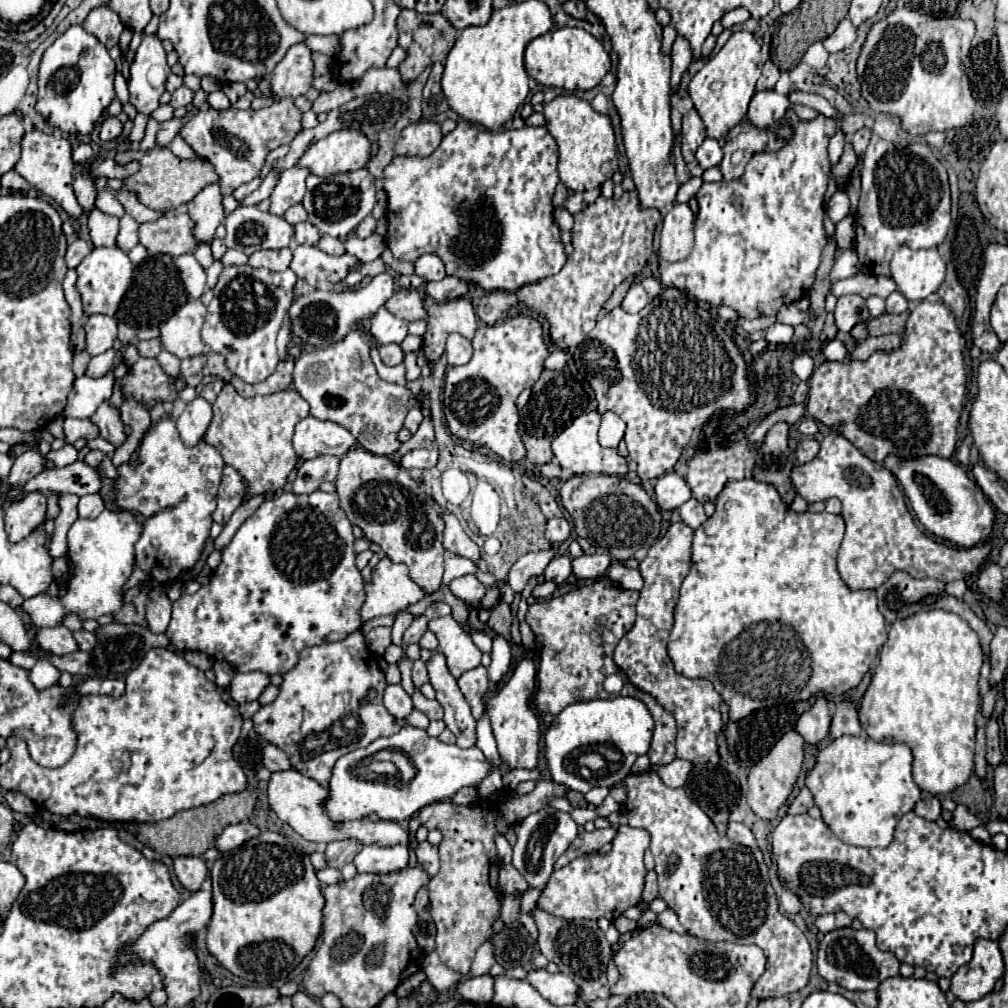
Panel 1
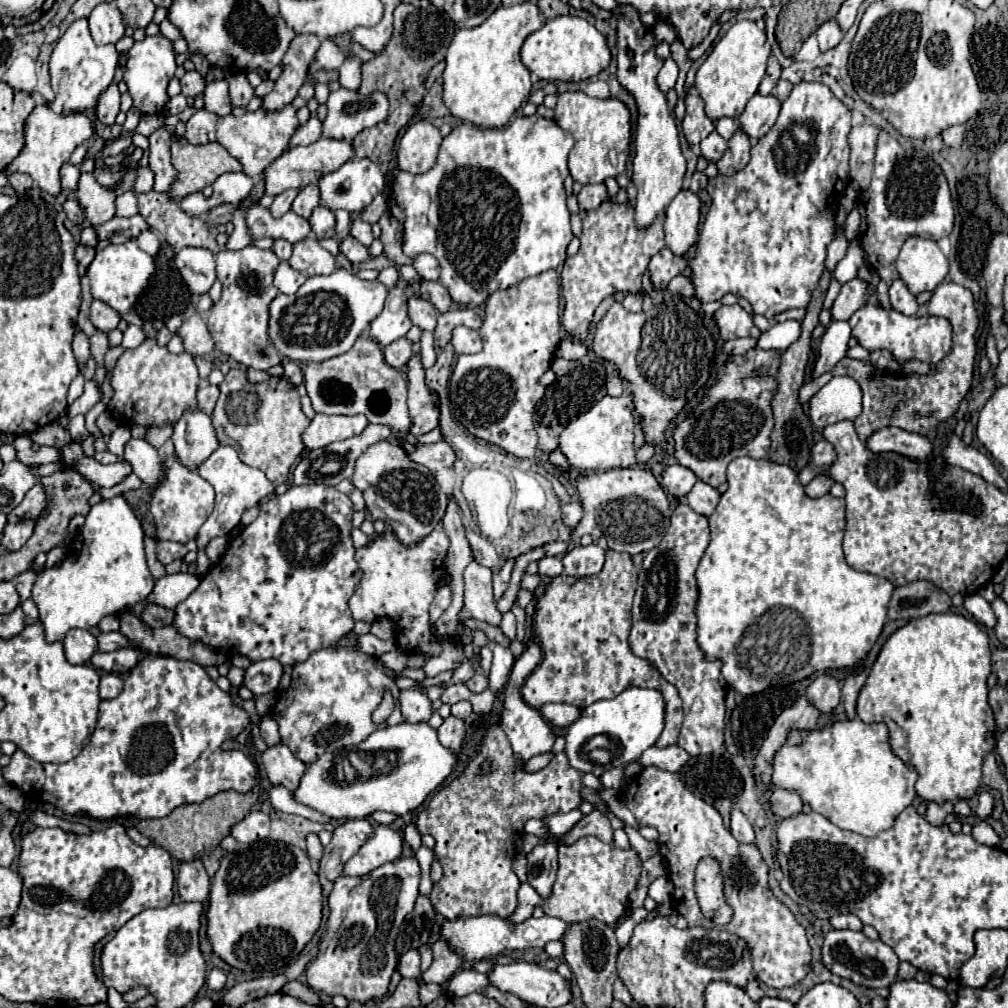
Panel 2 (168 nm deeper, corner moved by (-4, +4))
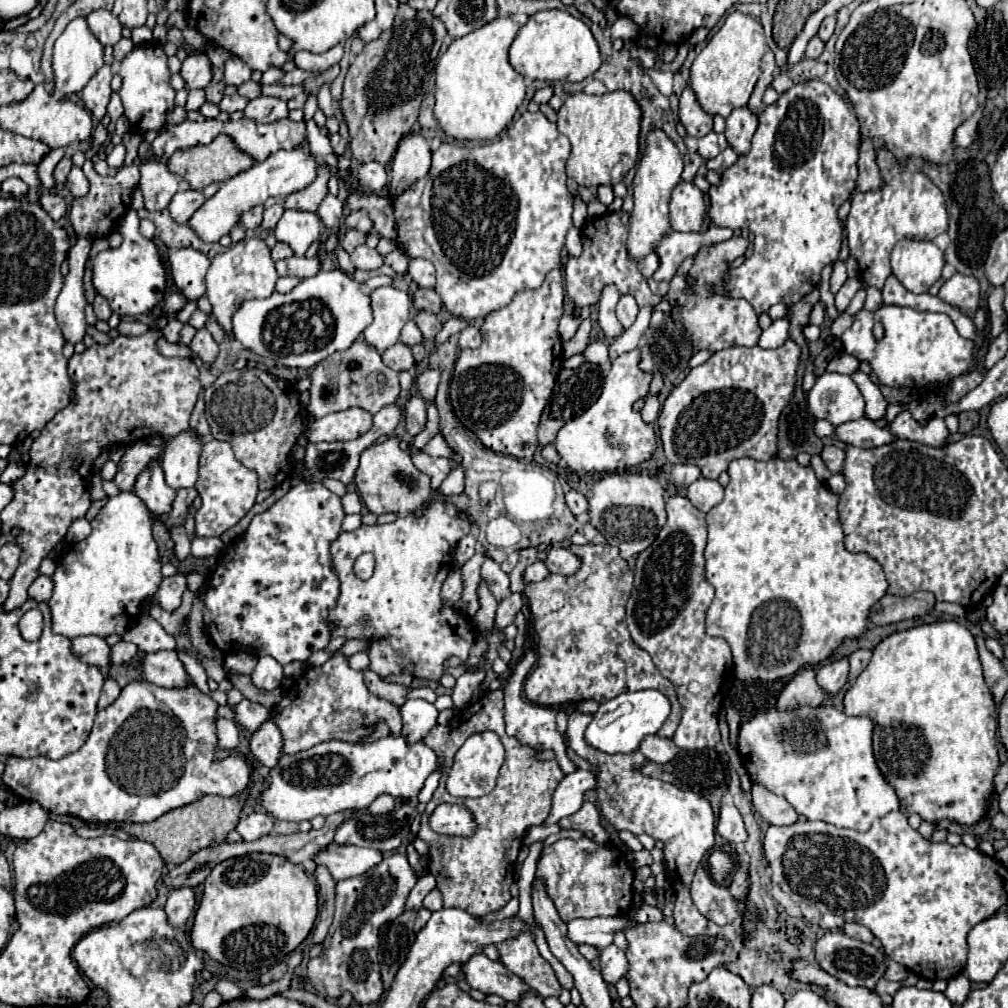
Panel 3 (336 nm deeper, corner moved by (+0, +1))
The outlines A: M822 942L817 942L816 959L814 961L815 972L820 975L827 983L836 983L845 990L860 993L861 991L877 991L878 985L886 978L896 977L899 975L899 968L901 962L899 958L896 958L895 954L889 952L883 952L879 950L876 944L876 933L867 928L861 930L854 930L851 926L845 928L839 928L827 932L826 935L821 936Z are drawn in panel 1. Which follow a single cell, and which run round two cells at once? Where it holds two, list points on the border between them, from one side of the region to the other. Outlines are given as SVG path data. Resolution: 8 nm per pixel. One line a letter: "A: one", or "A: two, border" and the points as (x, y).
A: one

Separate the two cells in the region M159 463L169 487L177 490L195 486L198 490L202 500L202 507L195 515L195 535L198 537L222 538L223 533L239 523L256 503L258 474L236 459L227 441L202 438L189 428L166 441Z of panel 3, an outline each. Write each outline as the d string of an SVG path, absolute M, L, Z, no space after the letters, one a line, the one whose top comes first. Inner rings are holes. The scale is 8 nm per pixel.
M189 428L166 441L159 463L169 487L177 490L195 486L205 440Z
M208 438L205 440L199 459L199 476L195 489L198 490L202 500L202 507L196 511L195 515L195 535L222 538L223 533L228 532L228 529L239 523L256 503L259 479L258 474L244 467L236 459L227 441Z

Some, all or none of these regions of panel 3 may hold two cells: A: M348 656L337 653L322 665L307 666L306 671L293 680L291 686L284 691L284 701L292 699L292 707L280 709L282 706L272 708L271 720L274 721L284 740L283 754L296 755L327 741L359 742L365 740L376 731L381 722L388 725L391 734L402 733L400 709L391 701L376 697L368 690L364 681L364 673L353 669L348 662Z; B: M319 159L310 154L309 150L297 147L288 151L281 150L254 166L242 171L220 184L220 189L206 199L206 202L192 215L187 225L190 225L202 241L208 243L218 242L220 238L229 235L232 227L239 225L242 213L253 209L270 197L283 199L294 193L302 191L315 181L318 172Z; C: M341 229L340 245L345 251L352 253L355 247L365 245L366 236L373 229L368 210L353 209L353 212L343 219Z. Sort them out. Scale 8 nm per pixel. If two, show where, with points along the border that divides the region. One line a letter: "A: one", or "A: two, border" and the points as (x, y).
A: one
B: one
C: two, border (342, 231), (347, 227), (352, 227), (367, 233)

